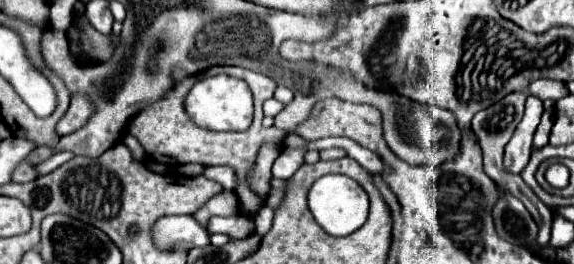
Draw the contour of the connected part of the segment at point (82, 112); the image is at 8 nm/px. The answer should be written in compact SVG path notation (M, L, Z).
M77 93L71 99L71 105L69 105L69 111L65 113L65 117L57 123L57 133L67 135L67 133L79 129L89 117L91 117L91 101L85 95Z

